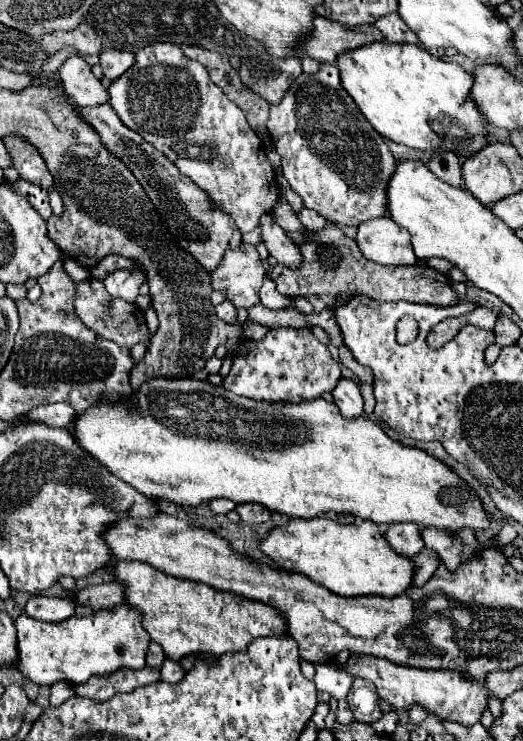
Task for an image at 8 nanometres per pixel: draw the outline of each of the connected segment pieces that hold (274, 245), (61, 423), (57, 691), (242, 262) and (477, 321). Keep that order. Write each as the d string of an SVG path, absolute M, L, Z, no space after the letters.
M264 214L260 218L260 230L262 230L262 242L266 244L270 256L274 256L278 262L286 264L286 266L298 266L298 262L302 260L298 246L294 244L294 240L274 222L274 218L270 214Z
M48 404L34 408L30 414L26 414L26 422L46 422L50 428L66 428L76 418L76 412L68 404Z
M56 682L50 686L50 704L52 706L58 706L62 704L64 700L72 698L76 692L74 692L74 684L72 682Z
M242 244L238 250L228 250L210 276L214 290L226 290L236 308L252 308L260 302L258 292L266 270L254 246Z
M476 308L474 312L470 312L468 316L464 316L464 322L466 324L474 324L478 328L486 328L486 330L492 330L494 328L494 322L496 322L496 314L490 312L488 308Z

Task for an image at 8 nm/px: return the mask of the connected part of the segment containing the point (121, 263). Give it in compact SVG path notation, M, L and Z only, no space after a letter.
M106 256L106 258L104 258L96 268L92 268L90 272L92 272L92 278L102 280L102 278L106 278L106 274L110 274L110 272L114 272L114 270L118 270L118 268L130 268L130 266L134 266L134 262L128 260L128 258L122 258L122 256Z

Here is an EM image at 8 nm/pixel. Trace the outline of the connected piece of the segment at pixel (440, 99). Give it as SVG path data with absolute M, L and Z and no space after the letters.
M372 42L362 50L340 54L338 70L344 90L386 140L418 150L454 150L462 156L486 144L482 116L468 98L474 78L456 62L444 62L416 44Z

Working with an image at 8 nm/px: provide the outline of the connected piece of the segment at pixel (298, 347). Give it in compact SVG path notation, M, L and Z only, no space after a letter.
M270 328L262 340L244 340L238 344L236 354L232 356L230 374L222 380L222 386L252 400L298 404L302 400L316 400L324 392L332 392L338 380L340 366L332 360L328 346L310 330Z

